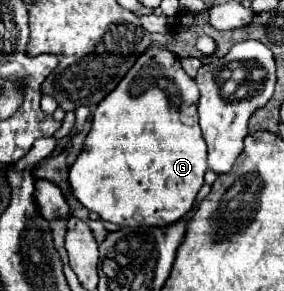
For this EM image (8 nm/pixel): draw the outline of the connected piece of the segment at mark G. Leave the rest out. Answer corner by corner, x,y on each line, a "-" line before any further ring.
151,45
141,57
137,57
121,85
117,85
101,105
97,105
91,131
69,169
73,195
103,221
121,227
165,227
185,217
193,209
207,171
207,145
197,123
197,99
199,89
183,71
177,55
159,45

